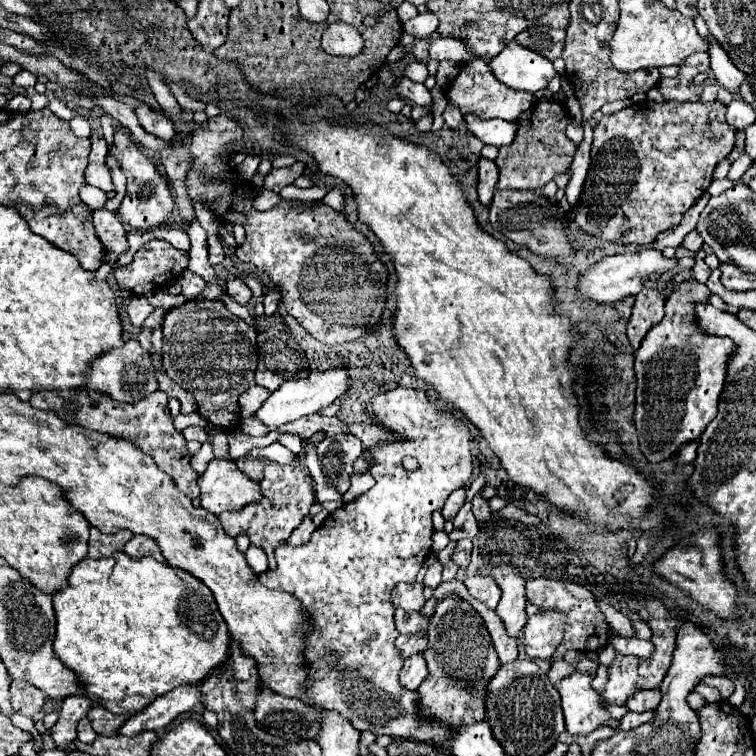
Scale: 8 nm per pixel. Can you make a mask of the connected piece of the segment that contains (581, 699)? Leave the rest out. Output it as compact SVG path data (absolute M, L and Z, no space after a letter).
M574 671L564 677L558 685L558 693L562 697L562 709L566 719L566 731L570 735L588 735L600 725L618 727L620 721L610 719L604 711L602 697L592 689L590 681L594 675Z

